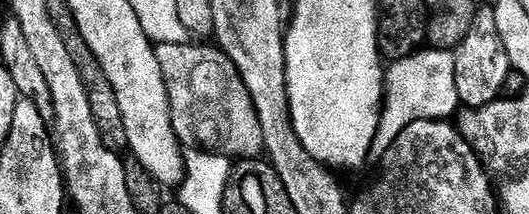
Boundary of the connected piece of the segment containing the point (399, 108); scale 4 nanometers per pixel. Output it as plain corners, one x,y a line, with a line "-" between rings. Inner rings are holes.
421,49
400,62
393,62
384,75
380,123
368,149
368,158
379,160
410,124
418,120
448,120
461,105
456,83
456,56
451,50
-
453,113
453,114
452,114
-
452,114
452,115
451,115

